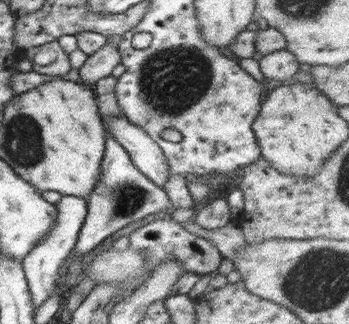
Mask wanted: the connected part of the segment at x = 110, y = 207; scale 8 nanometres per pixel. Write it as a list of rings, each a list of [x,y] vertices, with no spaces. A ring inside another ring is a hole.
[[[106,132],[105,155],[103,155],[103,163],[101,163],[101,175],[97,185],[87,197],[87,215],[85,222],[81,226],[75,247],[72,249],[71,255],[81,257],[83,253],[91,251],[113,235],[115,231],[124,229],[130,223],[135,223],[144,219],[148,215],[153,215],[173,209],[171,200],[164,188],[155,185],[147,179],[147,177],[135,167],[131,162],[129,153]]]

